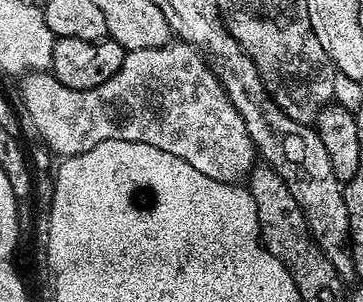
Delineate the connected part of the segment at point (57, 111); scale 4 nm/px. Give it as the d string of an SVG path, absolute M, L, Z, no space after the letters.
M173 40L164 46L128 51L119 72L115 72L111 80L99 84L99 88L72 90L59 84L52 72L43 70L24 75L20 82L21 102L38 136L55 153L61 154L62 159L87 152L95 148L95 144L103 144L103 140L127 140L171 152L171 156L179 156L179 160L187 160L191 168L203 172L203 176L230 184L244 183L255 165L255 147L247 132L247 124L243 124L243 116L235 112L235 104L231 104L205 55L186 42Z

